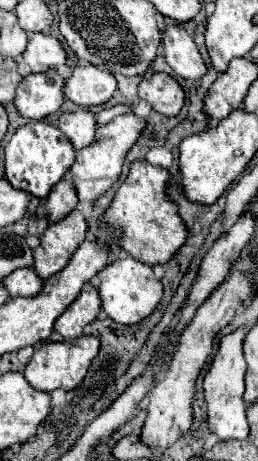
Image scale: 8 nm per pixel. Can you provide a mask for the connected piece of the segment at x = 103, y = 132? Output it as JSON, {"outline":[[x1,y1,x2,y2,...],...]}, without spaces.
{"outline":[[136,114,118,116,110,124,98,126,98,130,96,130,96,144,92,144,92,148,78,150,76,152,76,162,70,168,72,180,76,184,78,198,82,202,94,202,94,200,98,200,102,194,106,194,114,186,114,182,122,174,122,164,124,164,126,154,140,140,144,130,146,130,146,122,142,118,138,118]]}

